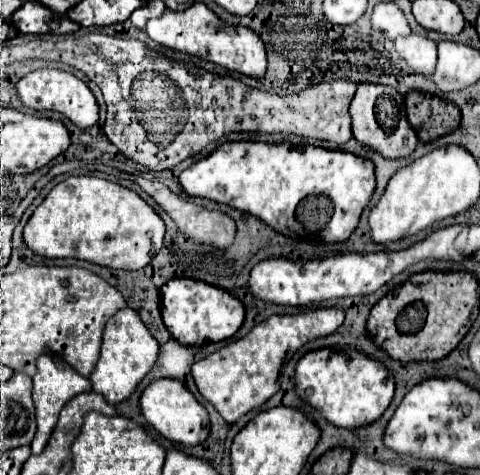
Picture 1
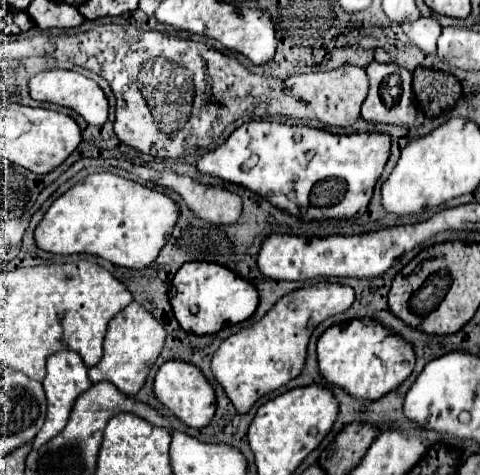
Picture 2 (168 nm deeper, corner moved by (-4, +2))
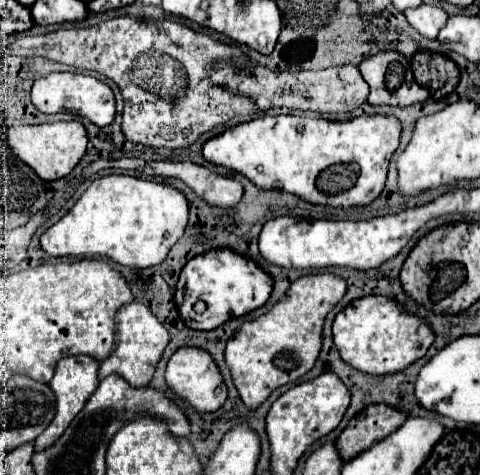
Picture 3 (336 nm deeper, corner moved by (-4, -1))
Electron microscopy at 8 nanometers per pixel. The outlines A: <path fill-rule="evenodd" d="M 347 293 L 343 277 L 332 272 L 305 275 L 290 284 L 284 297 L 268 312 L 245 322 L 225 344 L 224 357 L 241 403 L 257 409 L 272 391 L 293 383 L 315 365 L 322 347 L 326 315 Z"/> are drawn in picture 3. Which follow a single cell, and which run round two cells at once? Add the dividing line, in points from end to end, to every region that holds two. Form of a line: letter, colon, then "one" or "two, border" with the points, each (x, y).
A: one

